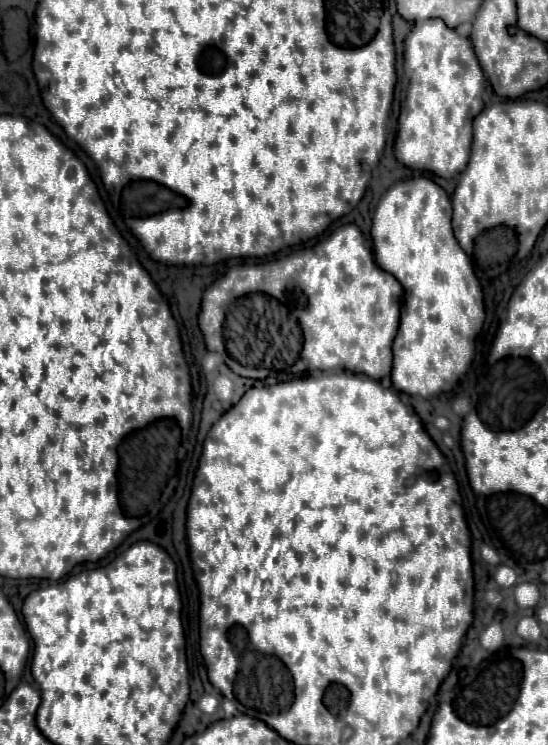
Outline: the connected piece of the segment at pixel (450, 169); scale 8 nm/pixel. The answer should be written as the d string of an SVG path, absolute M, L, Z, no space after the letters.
M441 18L425 20L405 38L403 70L407 87L401 102L395 158L401 166L455 178L469 160L471 124L483 110L483 70L469 38L447 28Z

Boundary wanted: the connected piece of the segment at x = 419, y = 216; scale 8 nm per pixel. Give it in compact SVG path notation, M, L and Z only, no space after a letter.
M425 176L391 186L375 208L371 238L377 266L393 274L405 290L399 332L393 342L393 388L397 392L421 398L431 398L447 392L455 382L455 374L461 374L469 368L471 354L475 352L475 336L485 320L481 286L473 274L473 266L467 254L461 250L453 236L449 196L443 188Z

